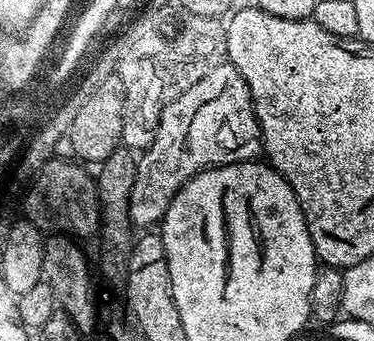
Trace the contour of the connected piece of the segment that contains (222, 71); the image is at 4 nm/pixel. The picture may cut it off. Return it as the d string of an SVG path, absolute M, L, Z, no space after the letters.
M229 63L213 67L205 79L197 79L187 93L177 95L169 107L161 115L161 123L155 132L153 143L142 150L136 167L136 181L133 183L131 195L130 216L136 226L155 227L160 224L161 218L173 203L177 191L188 181L197 176L204 169L216 165L236 165L242 161L256 160L263 153L263 134L259 132L259 120L255 114L255 104L251 98L249 87L237 71Z

